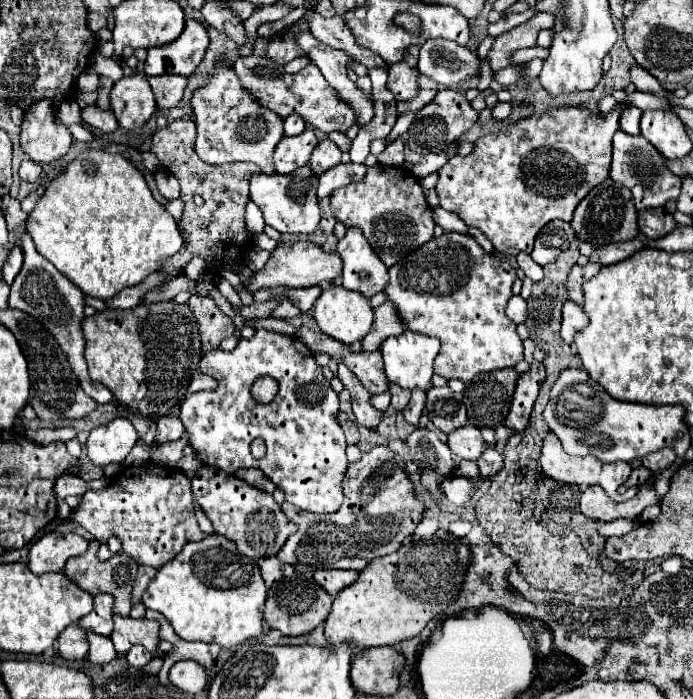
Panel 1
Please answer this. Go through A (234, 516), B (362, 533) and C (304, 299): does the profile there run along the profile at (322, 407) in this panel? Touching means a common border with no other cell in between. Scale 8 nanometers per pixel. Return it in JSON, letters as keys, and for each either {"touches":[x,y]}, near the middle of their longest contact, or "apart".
{"A":{"touches":[218,467]},"B":{"touches":[323,512]},"C":"apart"}

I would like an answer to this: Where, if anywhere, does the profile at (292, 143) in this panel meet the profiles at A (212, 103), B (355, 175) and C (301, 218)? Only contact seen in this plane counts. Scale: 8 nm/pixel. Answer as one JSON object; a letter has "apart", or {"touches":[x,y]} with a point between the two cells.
{"A":{"touches":[273,154]},"B":"apart","C":{"touches":[291,171]}}

